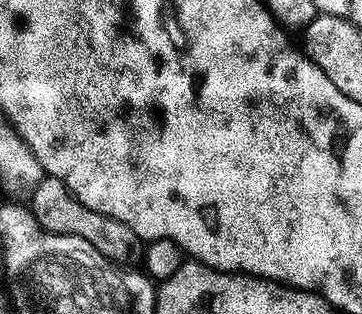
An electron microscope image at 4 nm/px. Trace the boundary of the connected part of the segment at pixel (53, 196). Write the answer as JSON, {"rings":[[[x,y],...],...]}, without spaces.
{"rings":[[[45,175],[44,179],[38,182],[36,189],[30,193],[30,200],[32,200],[32,204],[30,203],[32,217],[44,231],[62,236],[86,238],[90,242],[90,246],[94,246],[94,250],[105,256],[107,260],[113,262],[128,260],[131,258],[136,244],[138,245],[138,238],[134,234],[134,230],[130,230],[130,226],[126,226],[106,214],[90,210],[82,202],[78,202],[78,198],[58,178]]]}

